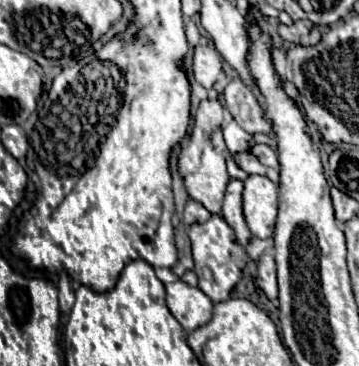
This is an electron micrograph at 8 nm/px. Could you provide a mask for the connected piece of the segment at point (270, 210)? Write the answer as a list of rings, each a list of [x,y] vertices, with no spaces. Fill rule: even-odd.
[[[249,175],[243,191],[243,213],[253,237],[267,239],[273,235],[277,217],[277,185],[261,175]]]

